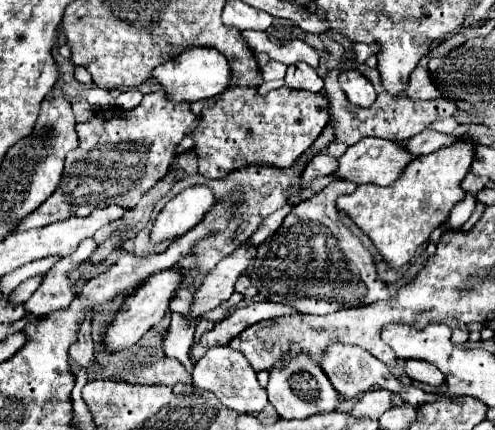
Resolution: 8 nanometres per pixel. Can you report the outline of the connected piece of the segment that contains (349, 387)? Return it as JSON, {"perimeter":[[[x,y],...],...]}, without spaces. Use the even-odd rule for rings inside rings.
{"perimeter":[[[331,342],[327,348],[325,348],[325,354],[321,358],[321,370],[327,374],[329,382],[333,384],[333,388],[337,390],[339,398],[343,400],[349,400],[349,398],[355,398],[367,390],[371,390],[375,384],[379,384],[381,388],[389,390],[389,392],[397,392],[401,394],[409,404],[413,406],[421,406],[425,402],[433,402],[433,400],[439,400],[437,394],[431,394],[431,392],[423,392],[421,388],[417,386],[405,386],[401,380],[397,380],[393,376],[393,372],[381,362],[377,360],[373,354],[369,354],[367,350],[359,348],[359,346],[353,346],[353,344],[341,344],[341,342]]]}

